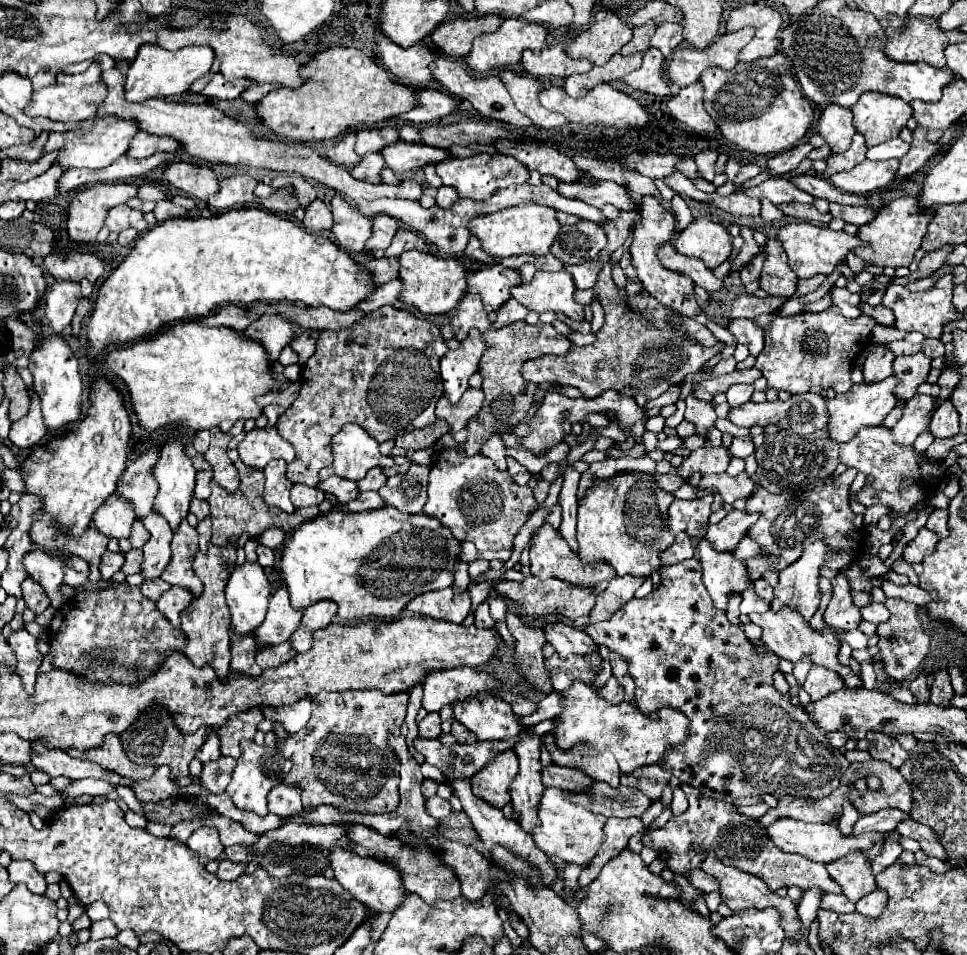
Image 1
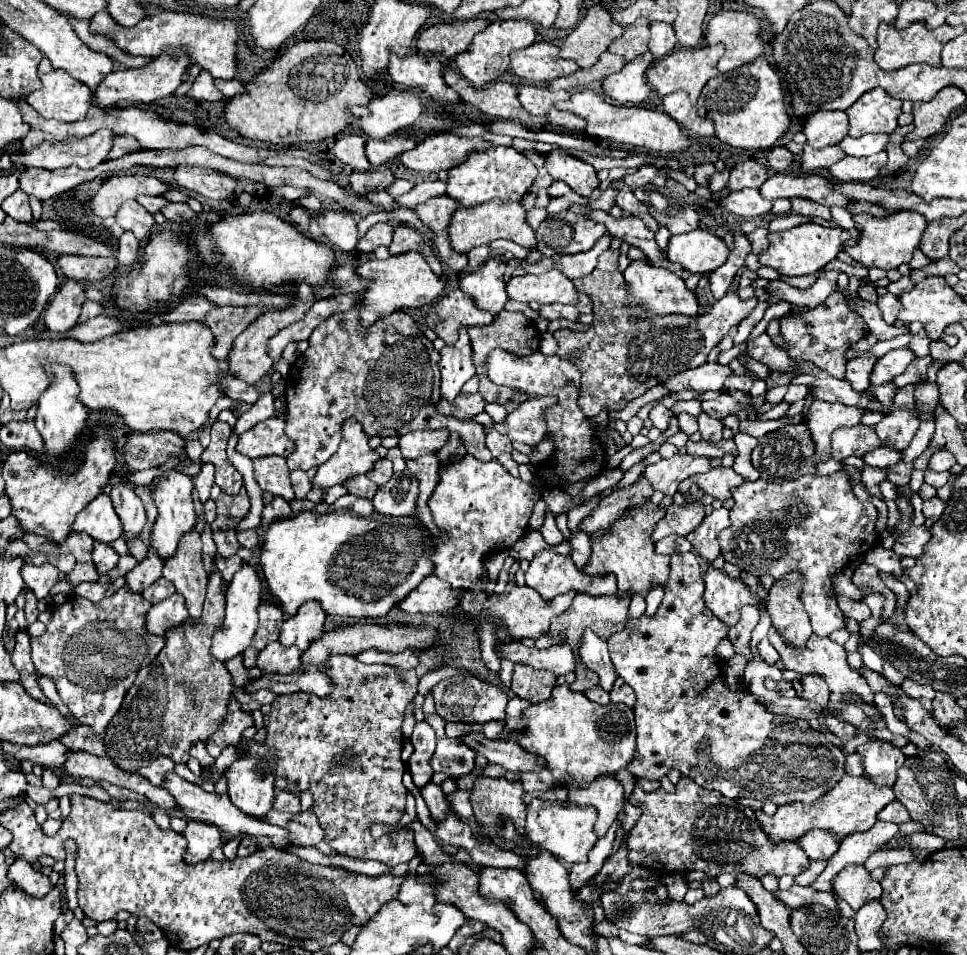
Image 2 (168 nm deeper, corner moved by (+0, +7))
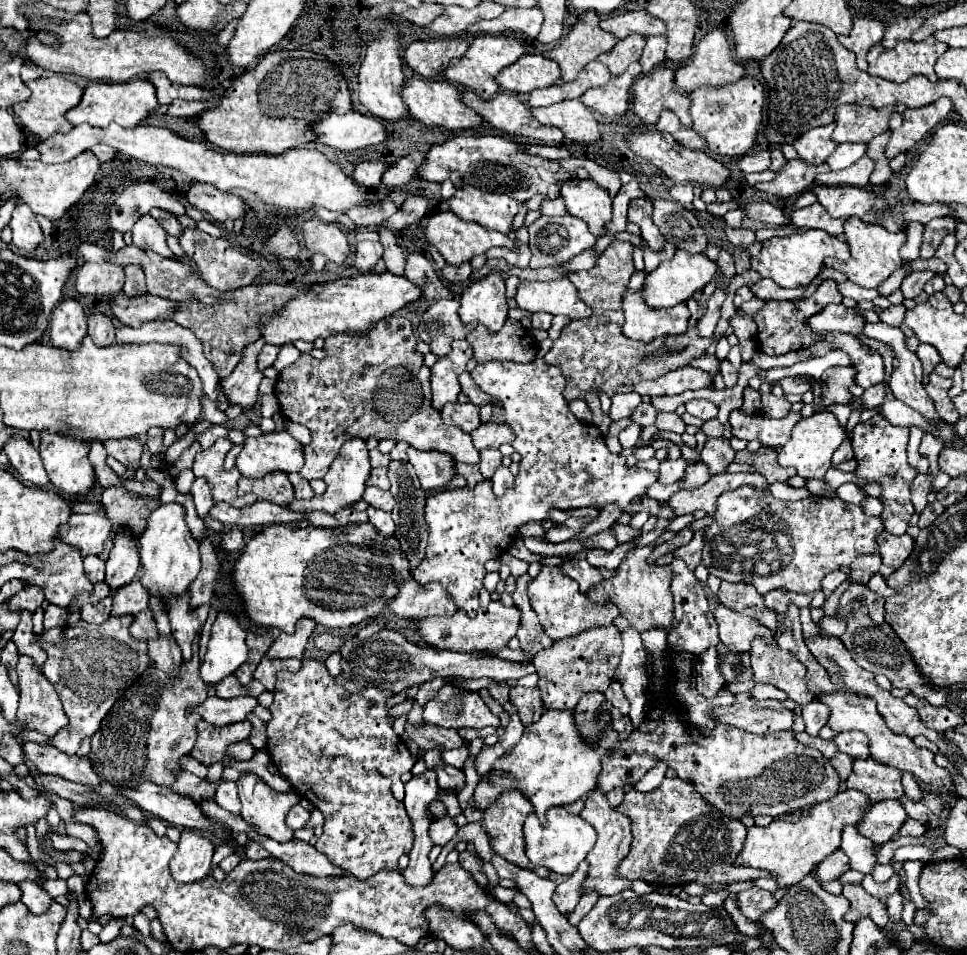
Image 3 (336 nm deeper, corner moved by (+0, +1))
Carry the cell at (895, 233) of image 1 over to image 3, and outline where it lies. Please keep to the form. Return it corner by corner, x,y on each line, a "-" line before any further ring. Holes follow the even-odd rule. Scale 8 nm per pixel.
848,217
846,223
844,223
844,237
846,237
846,243
850,245
850,255
852,257
848,261
826,259
824,267
830,267
830,269
836,269
836,271
844,273
848,277
848,281
852,281
860,287
876,289
890,273
894,273
902,265
902,259
900,259
898,251
906,241
904,231
890,233
880,223
864,223
858,217

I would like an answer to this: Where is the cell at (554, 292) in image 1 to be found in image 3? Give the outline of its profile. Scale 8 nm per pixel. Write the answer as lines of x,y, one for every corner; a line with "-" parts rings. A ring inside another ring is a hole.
566,277
542,283
522,281
518,285
516,303
530,313
544,311
550,315
566,315
570,319
584,319
590,315
590,309

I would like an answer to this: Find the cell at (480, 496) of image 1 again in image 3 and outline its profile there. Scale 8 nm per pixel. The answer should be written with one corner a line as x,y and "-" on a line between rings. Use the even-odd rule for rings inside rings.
534,359
528,365
518,365
512,361
488,361
472,371
472,379
482,391
500,399
504,409
504,423
510,425
516,436
512,446
521,456
520,471
514,479
514,487
510,487
502,497
494,495
490,481
476,485
476,489
450,489
428,497
424,507
424,517
428,523
428,547
422,563
412,571
412,577
422,587
432,581
442,583
454,599
456,607
466,611
468,617
474,617
478,611
478,591
482,589
482,579
486,575
484,563
506,553
506,549
516,539
516,529
522,523
542,523
550,509
594,507
602,511
608,503
614,503
618,509
626,509
626,505
634,497
645,496
646,487
658,479
656,473
650,473
646,469
626,467
624,455
608,451
604,437
596,425
582,423
572,415
566,399
562,397
566,379
562,377
558,367
548,365
544,359

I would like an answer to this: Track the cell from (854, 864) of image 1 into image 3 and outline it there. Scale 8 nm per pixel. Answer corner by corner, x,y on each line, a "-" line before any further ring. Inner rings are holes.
854,883
854,885
844,885
842,889
842,897
846,897
850,901
850,909
846,913
846,921
850,923
856,923
860,921
862,917
870,917
878,929
884,929
886,923
888,923
888,913
886,913
886,907
874,899
872,895
868,895
860,883

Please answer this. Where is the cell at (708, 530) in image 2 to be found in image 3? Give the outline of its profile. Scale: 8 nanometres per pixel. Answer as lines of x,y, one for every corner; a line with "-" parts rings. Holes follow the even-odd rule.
698,531
698,533
694,533
694,537
692,537
692,541
688,545
684,545
684,547
674,551
674,557
684,559
692,571
702,563
702,547
704,547
702,537
704,537
702,531

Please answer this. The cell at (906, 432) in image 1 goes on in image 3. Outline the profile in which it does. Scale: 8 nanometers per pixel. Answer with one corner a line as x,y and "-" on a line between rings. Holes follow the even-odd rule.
878,415
866,423
858,423
852,431
854,459
858,463
854,473
870,483
882,485
882,493
878,499
882,501
884,511
880,517
884,521
884,529
892,535
904,535
908,529
908,521
914,513
910,503
910,483
916,477
916,471
908,463
906,445
908,445
908,429
894,427
884,417

